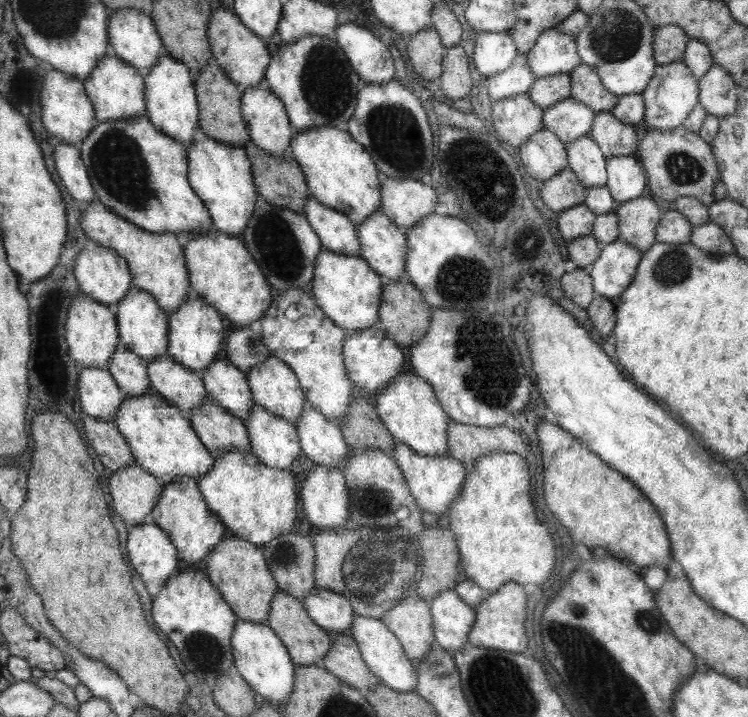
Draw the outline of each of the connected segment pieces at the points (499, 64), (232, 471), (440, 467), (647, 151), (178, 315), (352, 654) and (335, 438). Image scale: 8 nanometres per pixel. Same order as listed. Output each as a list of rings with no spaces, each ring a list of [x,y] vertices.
[[[479,31],[474,37],[473,64],[485,78],[507,70],[518,58],[518,48],[509,33]]]
[[[227,452],[214,457],[214,466],[207,474],[197,476],[198,488],[205,498],[207,508],[214,512],[219,520],[234,537],[246,540],[259,547],[273,539],[278,540],[283,535],[289,533],[293,522],[295,522],[295,506],[297,506],[297,496],[295,496],[295,480],[289,474],[289,470],[268,467],[259,463],[257,457],[248,452]]]
[[[397,440],[390,456],[398,462],[402,475],[405,477],[410,492],[413,494],[413,498],[421,511],[429,512],[429,514],[435,514],[436,516],[445,515],[447,509],[451,506],[451,502],[458,498],[463,482],[466,482],[467,467],[448,455],[420,456],[405,443]]]
[[[683,126],[671,131],[647,129],[636,155],[646,169],[650,194],[663,205],[682,196],[696,198],[706,206],[725,198],[726,188],[721,184],[718,164],[709,143]]]
[[[190,291],[186,302],[181,303],[168,316],[170,317],[168,357],[182,364],[186,369],[203,372],[207,366],[215,362],[215,354],[223,338],[223,322],[219,314],[202,297]]]
[[[335,634],[331,650],[314,665],[326,669],[343,683],[351,685],[360,692],[365,692],[380,682],[367,668],[357,642],[349,634]]]
[[[307,402],[297,428],[304,457],[325,467],[339,466],[345,460],[347,448],[339,428]]]

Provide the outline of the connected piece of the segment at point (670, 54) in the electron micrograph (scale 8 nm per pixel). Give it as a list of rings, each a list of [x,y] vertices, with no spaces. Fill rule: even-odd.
[[[667,25],[654,29],[654,55],[657,65],[683,62],[688,37],[677,25]]]

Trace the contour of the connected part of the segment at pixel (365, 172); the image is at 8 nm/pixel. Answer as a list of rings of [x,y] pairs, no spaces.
[[[311,128],[295,132],[288,153],[306,176],[309,196],[335,209],[335,212],[343,213],[355,226],[380,210],[382,182],[377,166],[370,153],[349,133],[337,128]]]

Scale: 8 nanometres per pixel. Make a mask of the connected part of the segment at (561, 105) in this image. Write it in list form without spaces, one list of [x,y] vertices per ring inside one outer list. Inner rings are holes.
[[[569,96],[543,109],[543,126],[562,143],[573,143],[579,137],[589,134],[596,115],[582,101]]]

